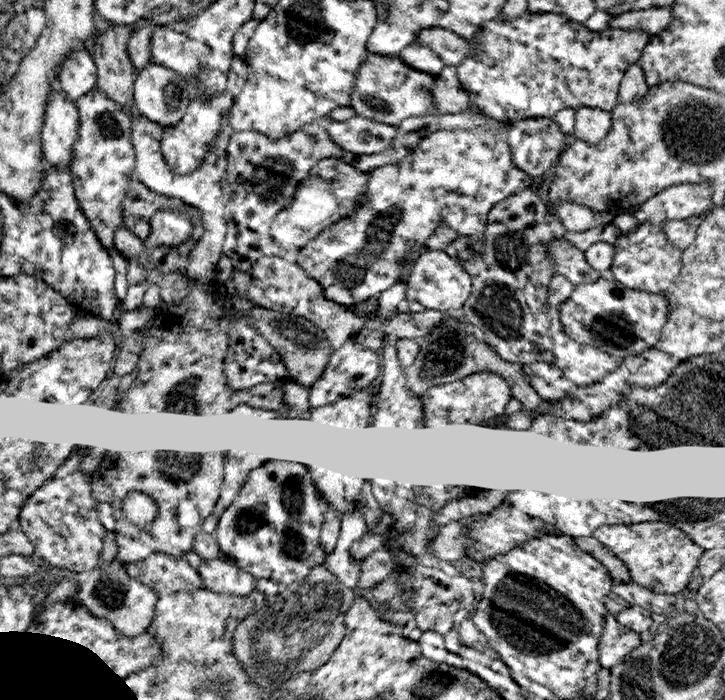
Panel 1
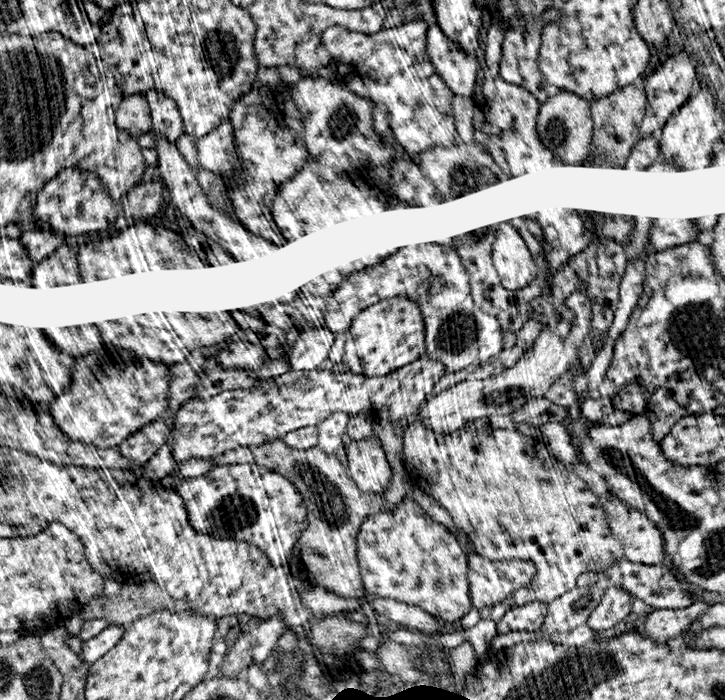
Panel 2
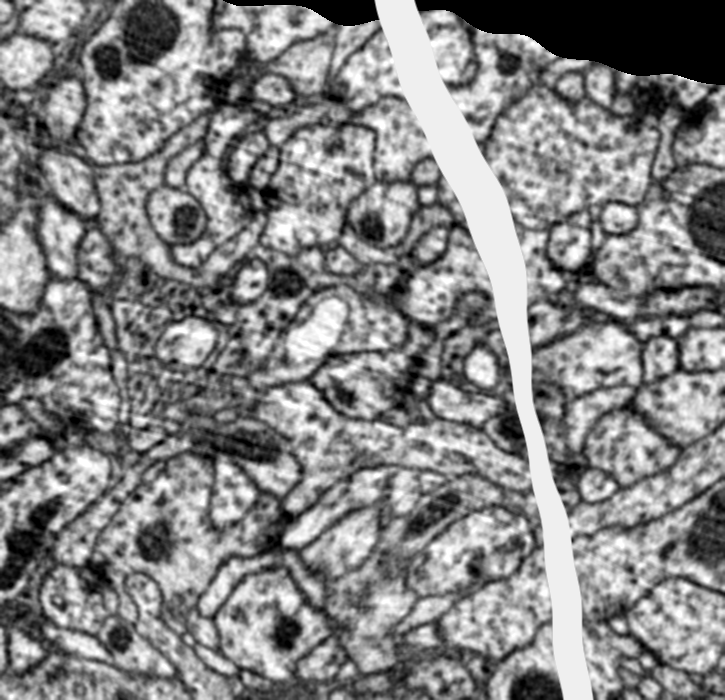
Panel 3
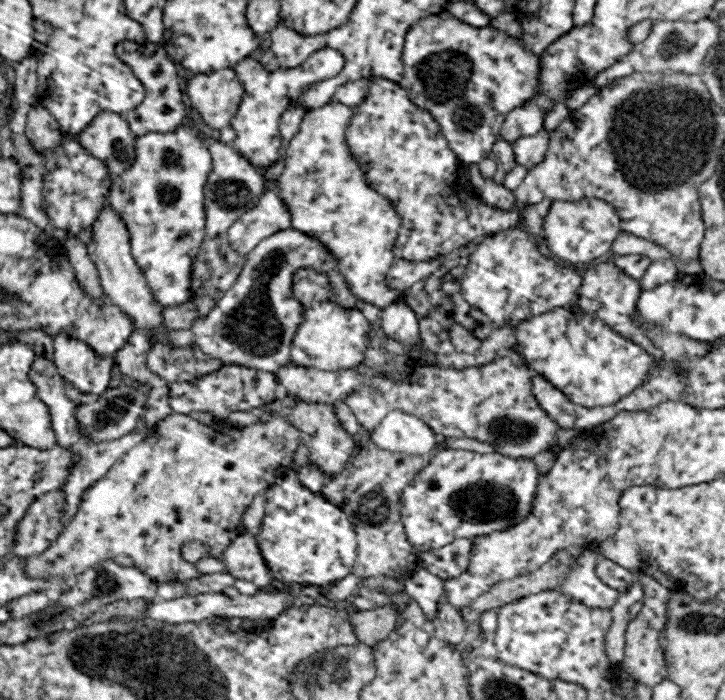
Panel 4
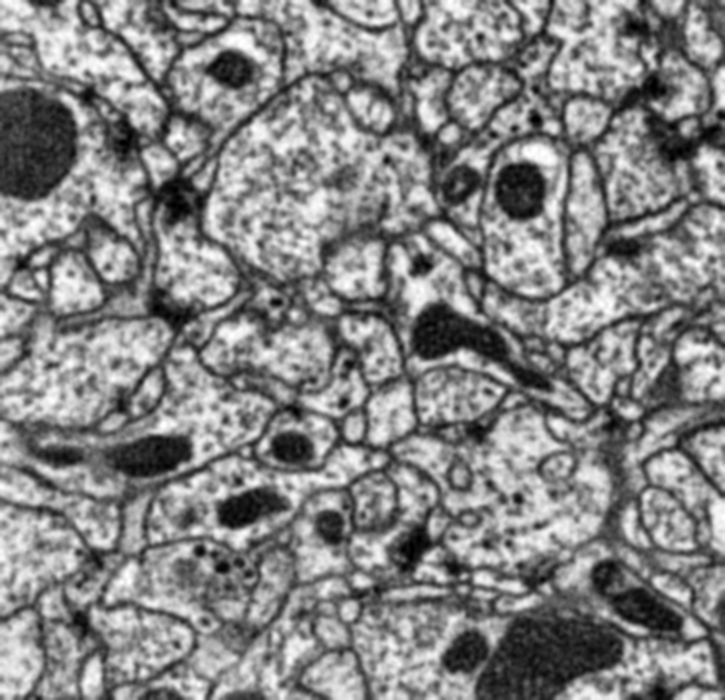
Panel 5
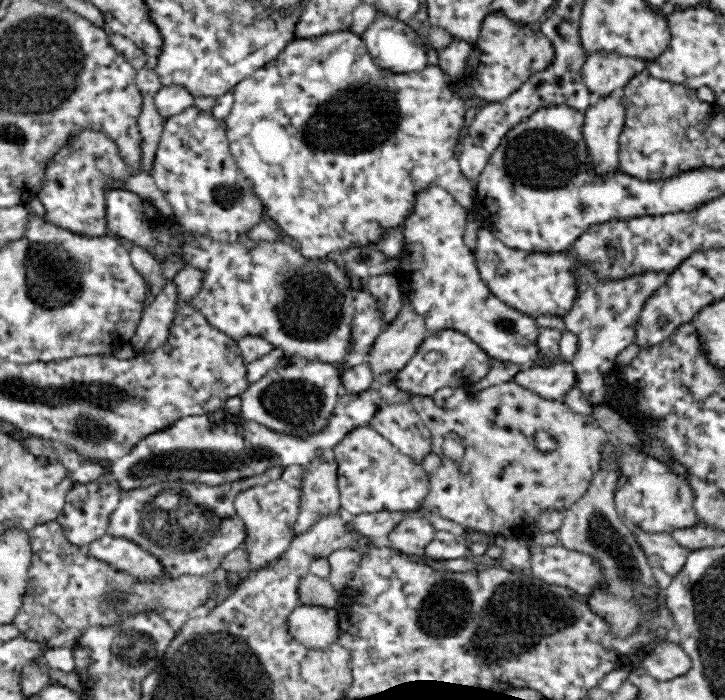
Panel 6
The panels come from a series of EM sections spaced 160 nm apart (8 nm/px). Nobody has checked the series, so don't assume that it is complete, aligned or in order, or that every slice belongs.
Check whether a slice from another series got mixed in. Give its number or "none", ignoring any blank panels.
none

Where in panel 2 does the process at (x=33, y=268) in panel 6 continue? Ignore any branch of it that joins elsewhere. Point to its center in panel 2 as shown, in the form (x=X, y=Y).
(x=120, y=392)

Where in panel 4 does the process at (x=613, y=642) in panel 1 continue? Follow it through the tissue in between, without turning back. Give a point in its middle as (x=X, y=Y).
(x=580, y=584)

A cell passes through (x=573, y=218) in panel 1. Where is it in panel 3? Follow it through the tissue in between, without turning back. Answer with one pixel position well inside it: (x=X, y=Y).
(x=623, y=306)

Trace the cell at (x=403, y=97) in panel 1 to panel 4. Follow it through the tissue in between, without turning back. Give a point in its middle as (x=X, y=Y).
(x=323, y=188)

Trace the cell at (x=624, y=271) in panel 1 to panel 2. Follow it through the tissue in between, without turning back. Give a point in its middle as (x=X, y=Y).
(x=10, y=257)

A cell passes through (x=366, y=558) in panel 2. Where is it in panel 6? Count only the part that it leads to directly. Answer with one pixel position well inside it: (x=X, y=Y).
(x=401, y=424)

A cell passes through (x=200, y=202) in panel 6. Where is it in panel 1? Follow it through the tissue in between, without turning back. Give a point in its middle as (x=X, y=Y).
(x=569, y=261)

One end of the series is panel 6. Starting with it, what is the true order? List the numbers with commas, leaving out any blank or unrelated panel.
6, 5, 4, 2, 3, 1

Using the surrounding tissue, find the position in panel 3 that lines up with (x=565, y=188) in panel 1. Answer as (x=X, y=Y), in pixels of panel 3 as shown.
(x=603, y=290)

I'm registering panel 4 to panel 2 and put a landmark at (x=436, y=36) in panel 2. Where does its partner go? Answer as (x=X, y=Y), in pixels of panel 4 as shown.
(x=234, y=76)

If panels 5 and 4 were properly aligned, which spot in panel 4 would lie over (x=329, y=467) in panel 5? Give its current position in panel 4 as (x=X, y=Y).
(x=366, y=462)

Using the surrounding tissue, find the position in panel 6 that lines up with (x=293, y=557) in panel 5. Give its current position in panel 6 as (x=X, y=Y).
(x=281, y=508)

